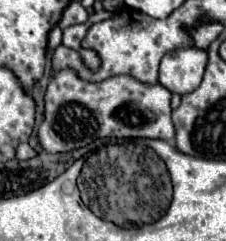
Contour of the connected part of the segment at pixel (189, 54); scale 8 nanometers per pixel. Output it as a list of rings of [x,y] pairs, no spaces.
[[[188,46],[178,48],[166,54],[160,62],[160,84],[170,92],[186,94],[202,82],[202,74],[206,70],[206,50]]]

